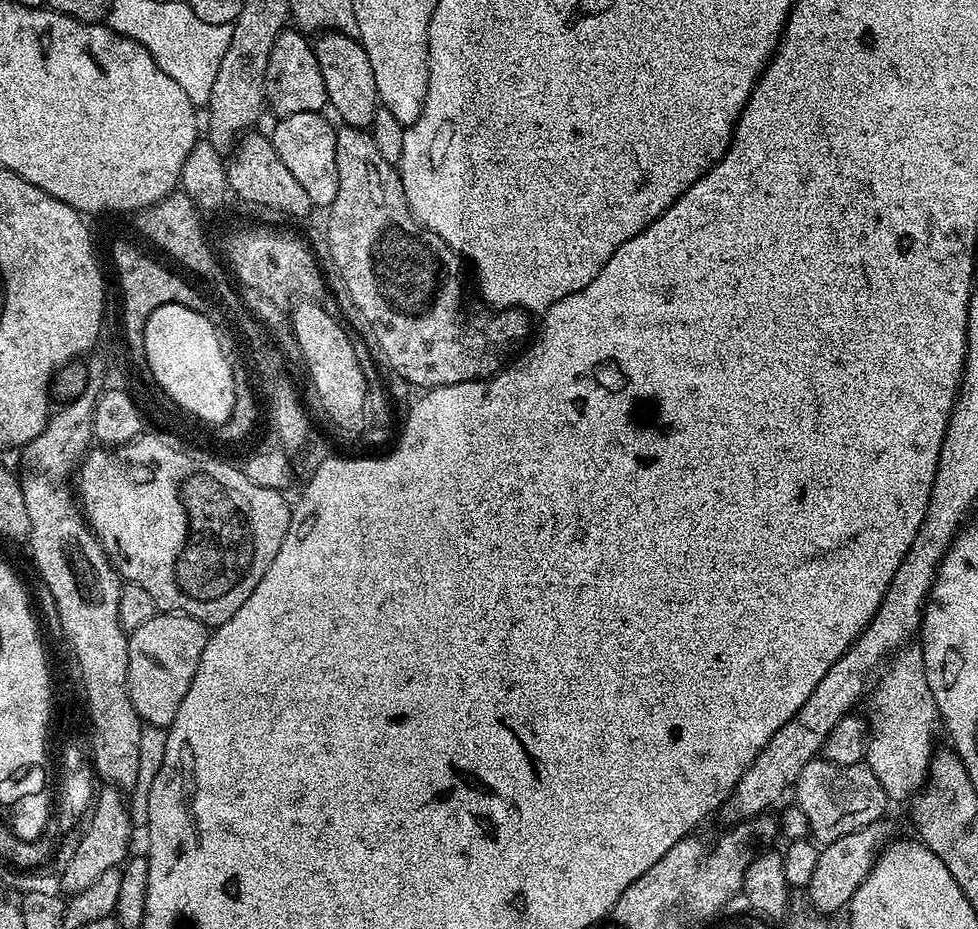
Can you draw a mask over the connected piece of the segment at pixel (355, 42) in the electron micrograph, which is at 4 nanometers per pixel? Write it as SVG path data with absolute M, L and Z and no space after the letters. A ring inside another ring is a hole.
M322 32L315 37L314 47L322 70L322 82L326 82L326 94L330 108L333 108L344 119L341 121L347 127L371 129L372 119L378 107L376 87L374 86L374 69L370 66L370 58L366 58L366 50L361 46L359 39L341 32Z

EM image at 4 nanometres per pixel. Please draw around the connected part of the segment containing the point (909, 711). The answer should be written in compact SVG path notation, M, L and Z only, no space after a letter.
M905 646L899 649L883 672L884 677L877 682L876 689L875 684L871 689L872 697L871 692L867 697L866 720L870 731L864 760L878 782L882 782L889 801L907 801L929 775L930 761L934 755L932 731L936 724L938 728L938 713L930 682L926 682L926 662L920 647Z

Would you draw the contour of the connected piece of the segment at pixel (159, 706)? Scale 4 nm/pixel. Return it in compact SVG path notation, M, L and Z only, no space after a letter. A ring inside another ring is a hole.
M157 614L143 626L138 626L128 638L128 693L134 710L140 715L144 724L153 724L167 729L174 722L174 714L178 714L178 706L182 706L182 698L186 698L186 690L190 690L190 682L194 678L194 670L198 670L198 658L202 658L202 650L206 650L209 629L200 620L183 614Z

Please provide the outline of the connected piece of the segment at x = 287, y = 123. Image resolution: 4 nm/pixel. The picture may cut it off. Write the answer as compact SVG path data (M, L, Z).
M307 112L306 114L290 114L277 119L275 128L270 133L270 139L274 150L278 150L278 158L286 165L286 170L298 178L298 186L310 194L313 205L317 209L327 210L332 207L334 194L338 194L338 166L336 165L336 128L327 120L327 115L318 112Z

